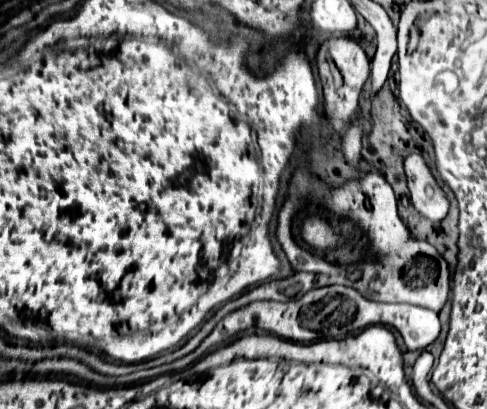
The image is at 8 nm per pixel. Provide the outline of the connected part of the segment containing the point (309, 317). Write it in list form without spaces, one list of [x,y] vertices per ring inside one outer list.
[[[324,286],[324,288],[316,288],[312,292],[306,292],[304,298],[292,302],[292,304],[276,304],[276,302],[252,302],[232,314],[228,314],[222,322],[218,322],[218,326],[212,330],[212,334],[188,356],[158,366],[158,368],[150,368],[150,370],[140,370],[140,372],[132,372],[128,376],[100,376],[98,372],[90,372],[88,366],[76,362],[76,360],[68,360],[68,358],[60,358],[60,360],[42,360],[36,362],[30,370],[28,376],[50,376],[50,374],[72,374],[88,384],[94,386],[106,386],[106,388],[114,388],[114,386],[128,386],[128,384],[138,384],[138,382],[146,382],[152,380],[156,376],[162,374],[172,374],[172,372],[180,372],[186,366],[194,364],[196,360],[200,360],[210,348],[228,342],[230,338],[234,338],[238,332],[244,330],[252,330],[258,328],[262,332],[274,334],[278,338],[286,338],[286,340],[294,340],[294,342],[314,342],[314,340],[340,340],[346,338],[348,334],[352,334],[354,330],[366,328],[370,324],[384,324],[384,326],[392,326],[396,328],[408,350],[424,350],[426,346],[430,346],[438,334],[440,334],[440,322],[438,322],[438,314],[428,310],[428,308],[420,308],[420,306],[412,306],[412,304],[386,304],[386,302],[374,302],[374,300],[366,300],[358,290],[348,288],[348,286]]]

